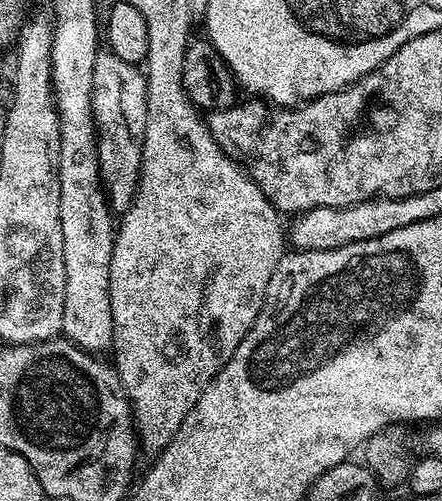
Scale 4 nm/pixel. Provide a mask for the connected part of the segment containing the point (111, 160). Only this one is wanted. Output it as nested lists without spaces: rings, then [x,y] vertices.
[[[98,50],[91,105],[93,106],[93,121],[97,124],[99,132],[99,154],[103,162],[101,174],[104,176],[103,185],[107,190],[107,199],[114,208],[125,209],[133,202],[133,195],[139,189],[141,148],[134,134],[130,133],[125,125],[120,112],[119,93],[117,92],[120,83],[116,73],[113,72],[113,67],[117,67],[120,61],[112,50]]]

